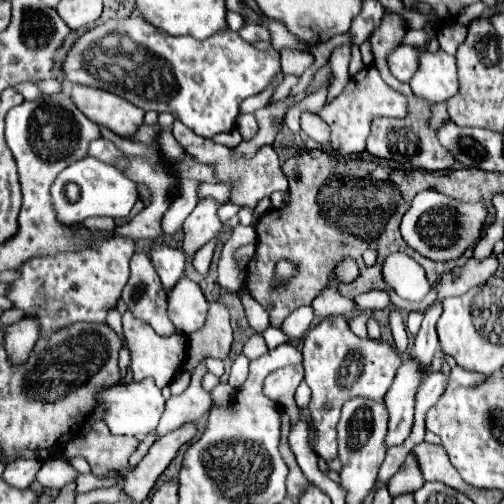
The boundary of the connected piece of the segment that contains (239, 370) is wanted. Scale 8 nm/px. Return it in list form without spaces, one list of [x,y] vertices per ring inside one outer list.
[[[240,354],[240,356],[234,360],[232,372],[230,372],[230,380],[228,380],[232,388],[240,388],[240,386],[244,384],[244,380],[248,378],[248,364],[250,364],[250,360],[248,360],[244,354]]]

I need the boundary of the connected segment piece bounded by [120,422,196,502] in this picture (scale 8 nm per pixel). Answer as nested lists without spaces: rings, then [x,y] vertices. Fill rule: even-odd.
[[[184,424],[180,428],[176,428],[174,432],[166,434],[164,438],[156,440],[148,454],[142,458],[142,462],[122,478],[120,486],[122,490],[136,502],[142,502],[148,492],[152,490],[154,482],[158,480],[158,476],[166,470],[166,466],[172,462],[172,458],[176,456],[176,452],[180,450],[182,444],[190,442],[196,436],[196,424]]]

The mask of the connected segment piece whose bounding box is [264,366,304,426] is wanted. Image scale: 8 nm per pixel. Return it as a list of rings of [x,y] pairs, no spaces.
[[[288,366],[278,372],[272,372],[264,380],[264,394],[290,416],[290,426],[294,426],[300,416],[300,410],[294,402],[294,392],[302,378],[304,378],[302,366]]]

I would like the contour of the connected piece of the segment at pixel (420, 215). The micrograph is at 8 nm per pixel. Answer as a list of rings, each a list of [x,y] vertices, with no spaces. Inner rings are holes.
[[[424,190],[416,194],[408,212],[402,218],[400,232],[404,242],[424,254],[430,260],[454,260],[464,254],[464,250],[478,238],[482,230],[482,220],[486,218],[486,208],[482,204],[462,204],[440,192]]]

